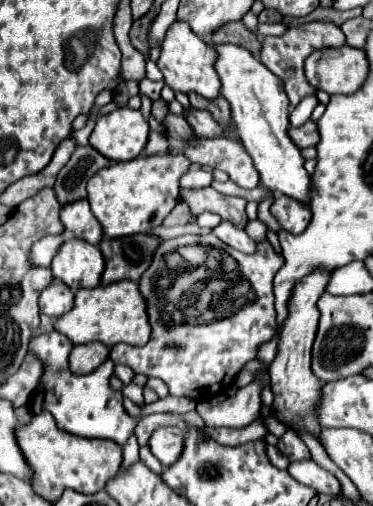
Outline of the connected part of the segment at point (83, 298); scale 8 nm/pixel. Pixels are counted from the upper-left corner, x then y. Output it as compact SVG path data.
M125 280L107 286L97 286L91 290L77 290L73 308L57 318L55 330L65 334L73 344L87 344L99 340L107 346L115 346L119 342L131 346L143 346L149 340L151 326L147 322L145 300L139 294L137 282Z

